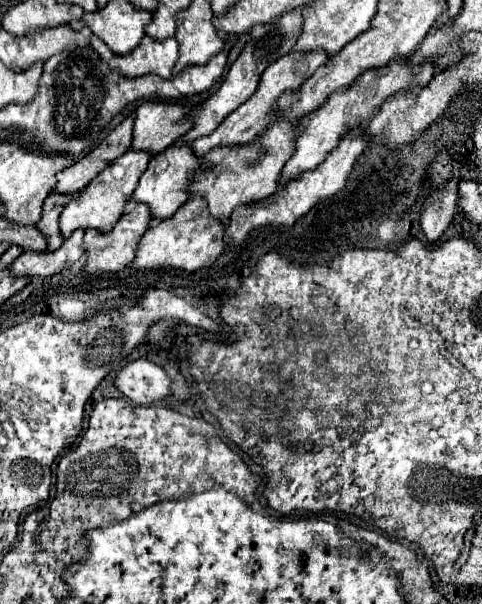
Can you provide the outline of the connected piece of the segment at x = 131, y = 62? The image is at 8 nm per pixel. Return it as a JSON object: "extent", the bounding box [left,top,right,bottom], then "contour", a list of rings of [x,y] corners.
{"extent":[91,37,179,79],"contour":[[[91,37],[93,49],[101,55],[101,59],[109,65],[111,71],[121,73],[127,79],[143,77],[143,75],[159,75],[163,79],[171,79],[171,71],[179,59],[179,43],[175,39],[167,41],[155,41],[151,37],[143,37],[139,47],[133,51],[133,55],[119,57],[109,51],[107,45],[99,37]]]}

